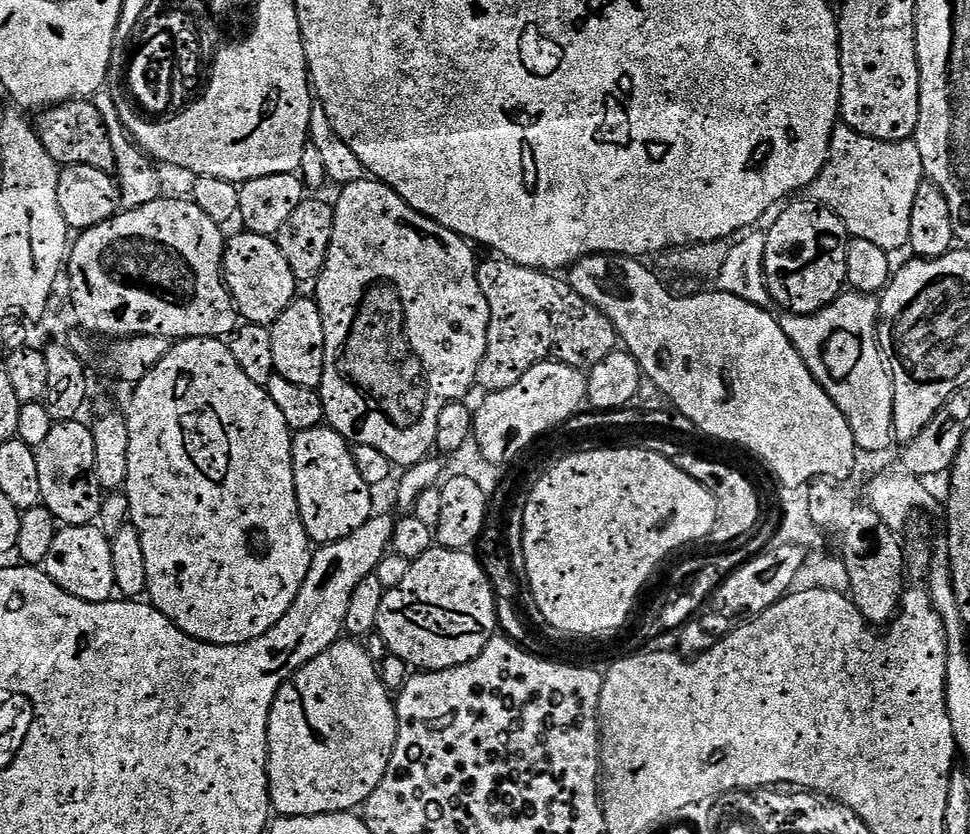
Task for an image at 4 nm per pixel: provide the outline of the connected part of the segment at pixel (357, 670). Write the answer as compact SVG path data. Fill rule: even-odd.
M341 638L336 643L331 644L322 654L318 654L318 658L314 658L306 666L302 666L294 673L291 680L284 681L284 684L278 690L278 694L272 703L270 710L270 718L268 719L268 796L272 799L272 807L280 816L317 816L318 814L330 814L331 812L346 812L349 810L359 809L370 798L370 794L374 794L374 790L378 786L378 782L384 776L384 771L388 769L388 760L392 756L392 747L396 745L396 706L393 697L388 697L388 692L384 689L384 684L380 681L380 672L376 669L376 664L372 661L372 656L363 648L363 643L357 642L352 638Z

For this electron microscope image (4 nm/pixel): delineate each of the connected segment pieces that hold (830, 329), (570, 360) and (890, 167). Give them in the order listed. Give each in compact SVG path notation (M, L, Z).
M848 290L835 300L829 308L815 312L812 316L784 314L779 317L782 330L806 362L810 374L826 390L828 397L842 410L846 422L856 439L857 449L864 452L880 452L894 444L892 431L892 373L886 363L885 353L880 347L878 325L880 323L880 301L875 295Z
M503 258L491 259L485 264L483 261L476 269L480 289L488 304L492 305L488 350L477 376L479 387L484 387L485 393L501 392L514 386L520 381L522 373L546 360L555 360L572 368L590 370L595 364L605 360L610 353L617 351L616 327L612 325L610 318L602 309L596 308L590 302L586 302L586 298L579 296L568 285L567 279L550 272L541 272L539 268L514 264Z
M837 126L835 130L832 131L832 145L828 151L828 161L824 169L818 174L818 178L812 183L810 196L811 199L816 200L819 204L826 205L827 208L846 225L849 237L857 240L865 240L866 242L874 242L874 246L878 246L883 252L895 254L899 248L907 249L909 247L910 214L914 214L914 198L918 198L918 190L921 184L925 183L925 180L924 167L922 166L922 154L918 154L918 146L916 145L915 139L899 140L899 142L895 144L894 142L875 140L869 136L863 136L847 126Z

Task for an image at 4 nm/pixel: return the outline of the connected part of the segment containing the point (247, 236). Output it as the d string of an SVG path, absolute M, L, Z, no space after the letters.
M240 230L240 233L233 240L231 237L227 241L224 249L224 282L228 286L232 300L236 303L237 313L250 324L271 326L298 296L296 271L292 269L290 262L284 257L284 252L280 249L279 243L273 237L259 236L247 230Z

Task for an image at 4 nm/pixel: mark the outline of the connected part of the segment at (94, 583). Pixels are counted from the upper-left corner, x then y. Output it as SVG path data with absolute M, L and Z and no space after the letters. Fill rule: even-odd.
M95 523L61 527L42 568L59 588L91 604L105 604L117 591L112 541Z

